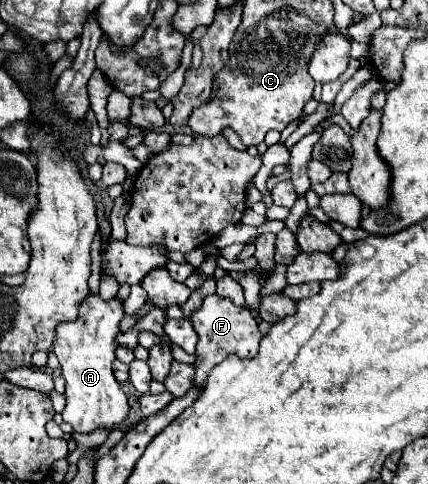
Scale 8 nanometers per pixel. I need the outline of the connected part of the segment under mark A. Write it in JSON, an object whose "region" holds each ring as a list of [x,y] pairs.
{"region":[[[89,293],[79,303],[79,317],[57,325],[53,351],[67,381],[67,405],[61,415],[63,421],[73,425],[75,433],[89,433],[97,427],[115,429],[129,413],[127,397],[111,369],[111,363],[115,361],[119,321],[123,315],[125,307],[119,297],[105,301],[99,293]]]}

